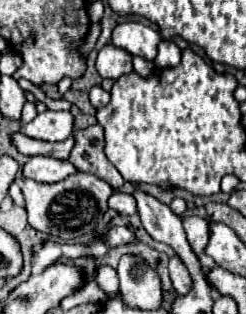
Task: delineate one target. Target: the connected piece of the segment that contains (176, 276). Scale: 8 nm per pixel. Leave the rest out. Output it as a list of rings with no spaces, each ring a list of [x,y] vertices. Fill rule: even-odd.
[[[171,256],[169,260],[169,274],[171,274],[171,282],[177,294],[187,294],[191,288],[191,276],[187,272],[187,268],[183,266],[179,256]]]

